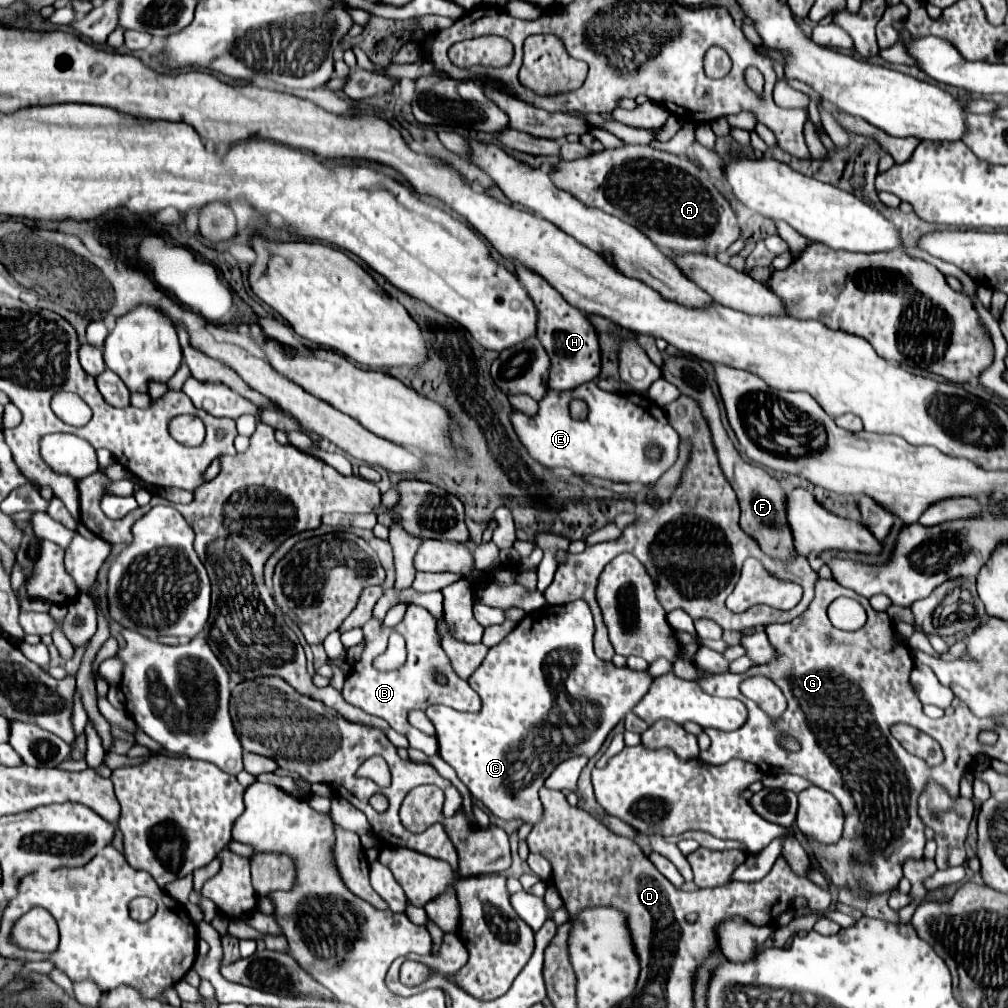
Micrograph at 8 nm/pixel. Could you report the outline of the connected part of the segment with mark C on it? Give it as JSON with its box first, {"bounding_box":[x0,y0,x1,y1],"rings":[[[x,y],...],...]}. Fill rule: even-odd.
{"bounding_box":[425,599,653,823],"rings":[[[579,599],[579,601],[567,603],[567,605],[549,605],[549,607],[541,607],[537,611],[527,613],[521,619],[521,623],[517,623],[517,627],[499,645],[489,649],[485,661],[469,677],[469,685],[481,697],[481,711],[479,713],[459,713],[459,711],[451,709],[451,707],[445,707],[445,705],[433,705],[425,713],[427,713],[429,721],[435,725],[441,759],[447,761],[455,769],[457,777],[469,787],[471,795],[477,801],[481,801],[491,813],[495,813],[503,821],[517,819],[517,821],[539,823],[543,819],[543,805],[539,801],[539,789],[543,787],[543,783],[549,777],[549,773],[559,763],[563,763],[563,761],[567,761],[571,757],[593,757],[599,751],[599,747],[603,745],[603,741],[609,735],[609,731],[643,699],[643,695],[649,691],[651,683],[653,683],[653,675],[649,675],[649,671],[633,671],[629,667],[617,667],[613,663],[601,663],[601,659],[597,659],[597,655],[593,651],[593,617],[591,617],[591,611],[589,611],[587,603]]]}

